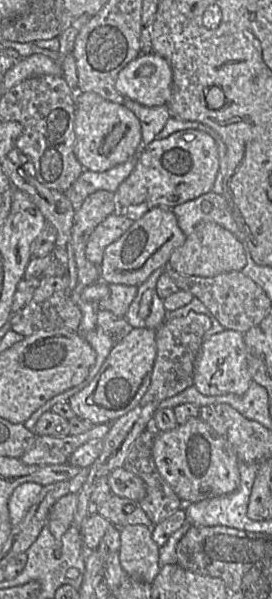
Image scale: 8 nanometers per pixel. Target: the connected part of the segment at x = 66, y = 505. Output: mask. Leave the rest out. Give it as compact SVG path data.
M70 493L61 497L52 507L47 526L57 539L55 546L55 557L62 552L61 539L69 527L73 524L74 515L78 504L78 493Z

